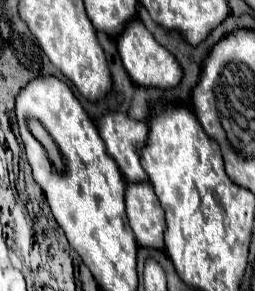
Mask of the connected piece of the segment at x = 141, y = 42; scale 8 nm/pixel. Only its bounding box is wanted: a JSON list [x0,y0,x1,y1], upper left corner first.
[115,17,183,89]

